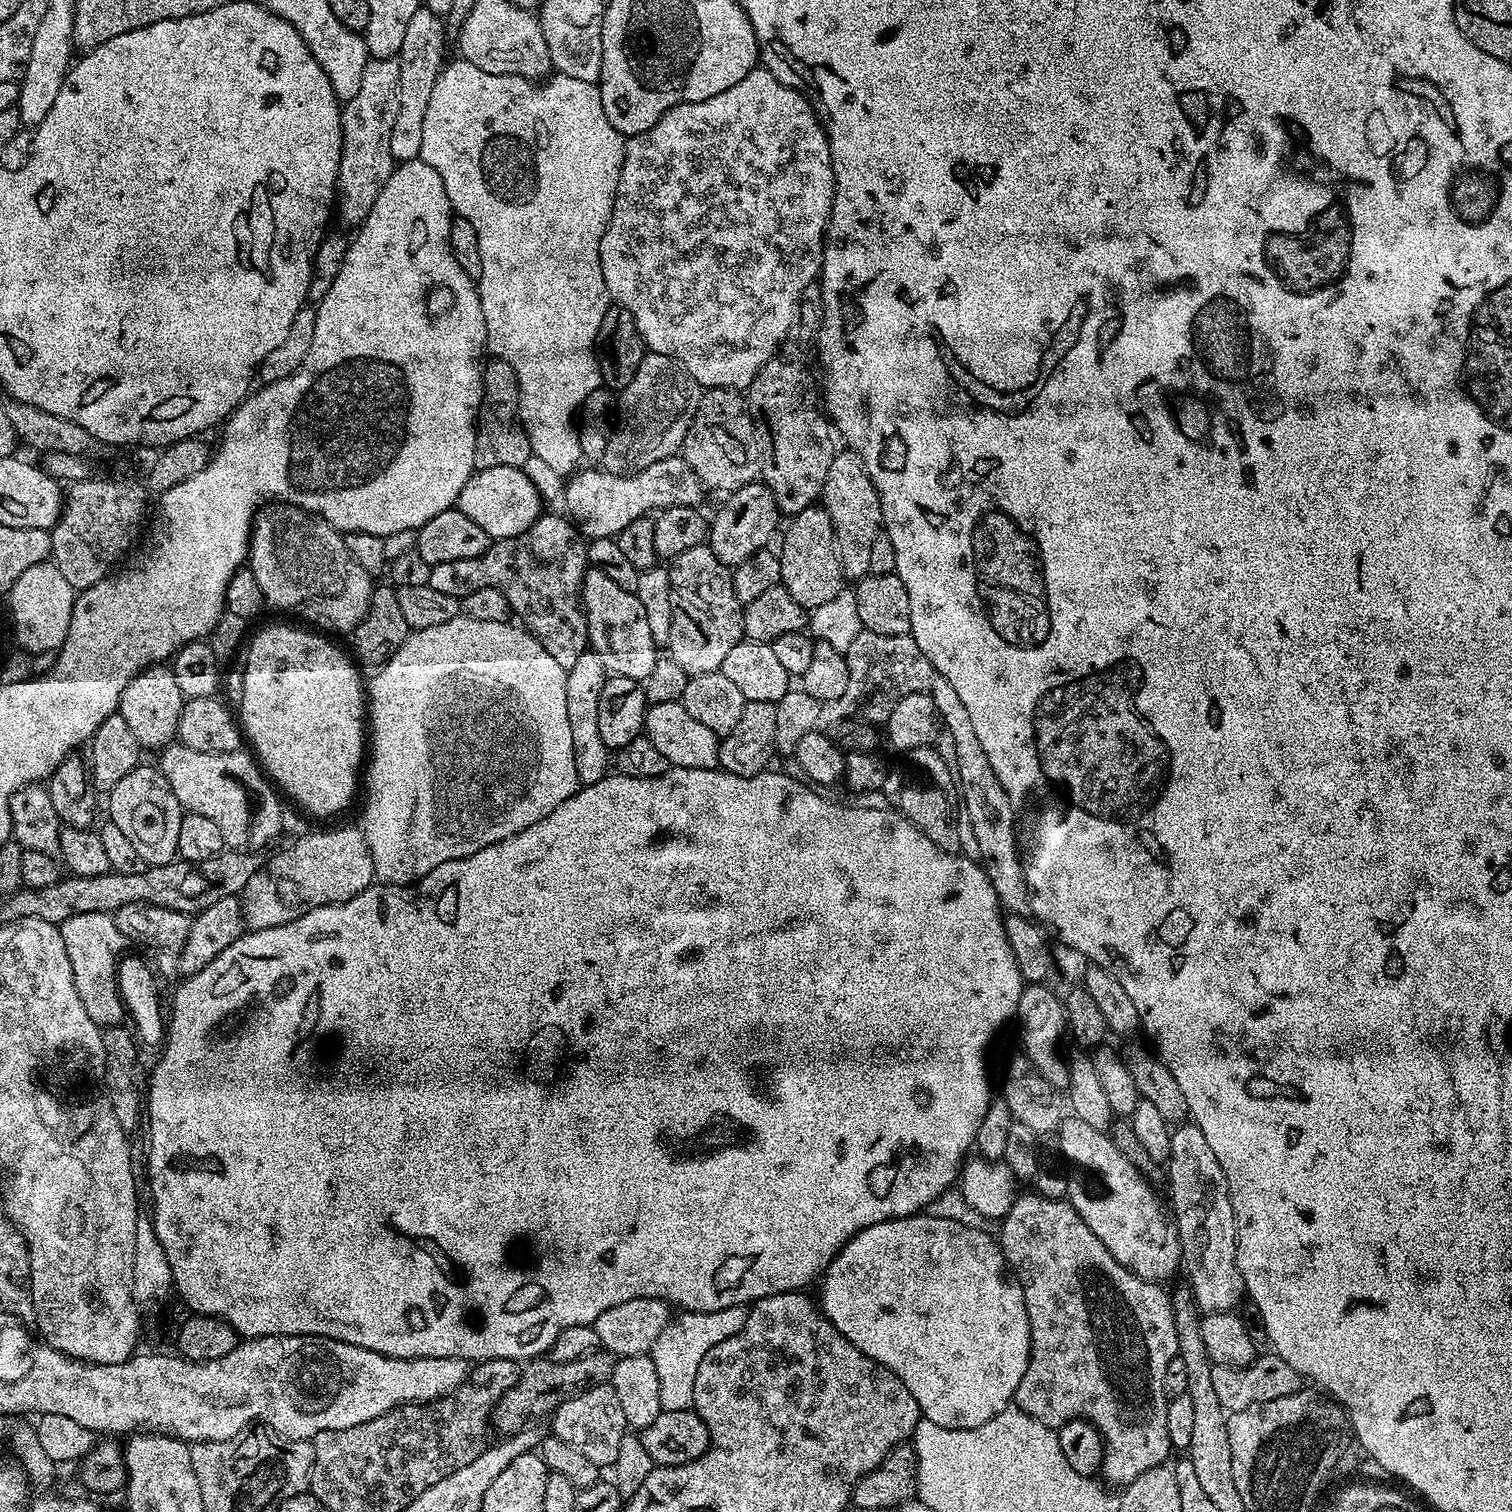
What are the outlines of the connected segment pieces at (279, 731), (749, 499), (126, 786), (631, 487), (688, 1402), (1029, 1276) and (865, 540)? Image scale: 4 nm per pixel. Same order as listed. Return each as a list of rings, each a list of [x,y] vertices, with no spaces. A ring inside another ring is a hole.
[[[276,624],[273,628],[262,629],[252,641],[251,639],[247,641],[248,657],[244,660],[244,681],[240,684],[238,720],[242,725],[242,732],[247,743],[248,740],[252,743],[251,751],[254,753],[255,759],[262,765],[263,771],[274,781],[275,787],[285,797],[288,795],[290,799],[297,800],[306,811],[313,812],[316,816],[332,816],[335,812],[342,811],[351,802],[352,795],[356,792],[356,775],[359,772],[361,775],[362,765],[366,760],[366,684],[363,679],[360,681],[361,669],[357,667],[353,657],[347,651],[344,653],[338,645],[331,644],[328,641],[331,639],[327,635],[316,630],[309,630],[307,627],[304,628],[291,628],[288,624]]]
[[[763,482],[742,486],[725,500],[728,501],[717,510],[716,517],[711,517],[706,543],[718,562],[735,566],[746,562],[750,554],[765,551],[770,534],[781,527],[782,513],[774,502],[774,494]]]
[[[137,766],[134,770],[130,770],[130,774],[126,774],[126,778],[122,778],[122,782],[118,782],[118,786],[114,786],[112,791],[107,793],[108,812],[112,815],[109,817],[111,823],[116,824],[118,830],[126,834],[126,838],[130,838],[131,844],[138,849],[138,854],[142,854],[142,858],[148,865],[170,864],[178,856],[176,847],[178,846],[178,826],[182,809],[178,798],[174,798],[174,790],[170,790],[170,782],[166,782],[159,767],[144,767]]]
[[[680,454],[662,458],[662,462],[654,462],[654,466],[646,466],[646,470],[630,476],[619,476],[603,470],[580,472],[574,476],[564,488],[564,504],[568,507],[566,512],[581,533],[594,540],[603,536],[615,538],[623,528],[630,526],[630,522],[651,513],[651,508],[663,510],[673,504],[690,508],[699,505],[699,500],[706,495],[704,485]]]
[[[727,1308],[713,1312],[685,1312],[673,1315],[666,1330],[658,1334],[658,1342],[654,1342],[650,1359],[652,1368],[656,1371],[654,1382],[658,1386],[658,1394],[662,1398],[663,1411],[689,1410],[694,1402],[694,1378],[698,1378],[698,1366],[702,1366],[702,1358],[718,1342],[726,1342],[742,1326],[748,1317],[748,1308]]]
[[[1039,1194],[1031,1195],[1017,1195],[1016,1199],[1012,1201],[1010,1210],[998,1224],[1000,1227],[998,1239],[1000,1249],[1004,1251],[1004,1261],[1008,1263],[1011,1275],[1015,1276],[1017,1282],[1022,1286],[1022,1294],[1030,1318],[1030,1338],[1032,1339],[1026,1374],[1022,1374],[1022,1382],[1018,1382],[1014,1404],[1021,1412],[1030,1414],[1030,1418],[1042,1422],[1048,1428],[1057,1430],[1071,1420],[1089,1420],[1100,1431],[1104,1439],[1103,1479],[1109,1485],[1123,1486],[1134,1482],[1134,1478],[1138,1478],[1138,1474],[1146,1474],[1146,1470],[1150,1470],[1154,1466],[1168,1464],[1170,1460],[1168,1455],[1173,1455],[1174,1452],[1170,1438],[1170,1426],[1166,1422],[1166,1410],[1170,1397],[1164,1393],[1162,1386],[1162,1378],[1166,1375],[1166,1366],[1170,1362],[1170,1358],[1177,1356],[1179,1350],[1178,1334],[1175,1333],[1175,1314],[1172,1311],[1169,1293],[1165,1290],[1163,1292],[1160,1289],[1163,1287],[1157,1281],[1143,1280],[1138,1274],[1134,1274],[1126,1266],[1122,1266],[1116,1261],[1114,1254],[1110,1254],[1110,1250],[1106,1250],[1106,1246],[1102,1246],[1102,1242],[1098,1242],[1098,1234],[1094,1234],[1094,1230],[1090,1230],[1090,1226],[1086,1226],[1086,1222],[1082,1222],[1082,1218],[1072,1209],[1072,1205],[1067,1199],[1055,1200]]]
[[[851,450],[843,451],[837,451],[830,462],[822,493],[822,507],[830,514],[836,553],[844,575],[849,581],[859,582],[870,573],[870,545],[876,536],[881,535],[884,519],[878,490],[874,482],[870,482],[859,454]]]

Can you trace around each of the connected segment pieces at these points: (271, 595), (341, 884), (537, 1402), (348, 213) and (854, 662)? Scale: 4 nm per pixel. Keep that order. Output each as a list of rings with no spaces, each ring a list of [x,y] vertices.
[[[276,502],[268,507],[255,517],[246,561],[247,567],[252,569],[254,578],[258,578],[258,586],[265,601],[271,607],[273,604],[274,607],[281,608],[292,616],[301,616],[302,619],[309,620],[304,622],[313,629],[323,630],[328,634],[355,632],[370,606],[374,587],[373,577],[369,576],[366,570],[362,570],[358,562],[354,562],[345,537],[326,521],[313,516],[310,512],[303,512],[300,508],[293,508],[290,504]]]
[[[328,828],[325,832],[308,832],[297,838],[293,844],[285,846],[281,852],[265,859],[259,870],[246,882],[242,893],[244,923],[252,930],[266,930],[274,926],[286,926],[286,922],[294,922],[294,918],[302,918],[302,914],[310,914],[310,910],[318,910],[322,906],[341,904],[362,890],[371,888],[376,871],[370,858],[370,846],[366,842],[363,831],[356,828]]]
[[[603,1350],[586,1354],[586,1358],[578,1358],[574,1362],[554,1362],[547,1358],[527,1361],[523,1365],[518,1382],[514,1382],[514,1386],[510,1386],[510,1390],[494,1406],[491,1427],[495,1431],[497,1428],[501,1437],[523,1432],[525,1428],[536,1422],[532,1420],[538,1419],[539,1416],[547,1417],[571,1396],[576,1396],[579,1392],[599,1384],[609,1383],[616,1369],[616,1361],[617,1357]]]
[[[390,58],[369,59],[366,70],[362,70],[362,87],[358,94],[343,105],[342,150],[340,151],[340,169],[336,179],[335,211],[338,220],[351,226],[359,226],[370,214],[378,194],[390,178],[394,161],[390,154],[390,130],[394,130],[394,118],[398,118],[398,74],[400,61]]]
[[[862,631],[854,638],[854,642],[850,643],[848,650],[846,651],[848,657],[848,669],[850,670],[850,686],[846,686],[846,694],[842,694],[842,698],[837,700],[819,700],[814,698],[810,694],[806,694],[802,690],[789,690],[782,699],[776,705],[776,713],[778,714],[776,728],[774,729],[774,742],[776,743],[777,753],[784,754],[795,753],[798,742],[801,741],[806,734],[811,732],[824,732],[831,729],[833,726],[840,723],[841,720],[851,720],[853,718],[857,720],[865,721],[873,726],[883,725],[890,718],[890,710],[894,710],[894,706],[898,706],[898,702],[902,702],[902,698],[906,698],[906,694],[914,694],[915,692],[928,692],[932,686],[932,677],[934,675],[932,670],[932,663],[926,658],[926,654],[922,654],[922,650],[918,650],[918,642],[914,642],[912,635],[907,636],[887,636],[886,634],[874,634],[873,632]]]

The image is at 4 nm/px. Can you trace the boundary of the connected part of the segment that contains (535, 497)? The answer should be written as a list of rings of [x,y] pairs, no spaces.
[[[494,466],[473,472],[460,491],[460,512],[466,514],[466,518],[472,519],[476,525],[482,526],[492,541],[522,534],[542,514],[540,492],[526,473],[524,468],[514,466]]]

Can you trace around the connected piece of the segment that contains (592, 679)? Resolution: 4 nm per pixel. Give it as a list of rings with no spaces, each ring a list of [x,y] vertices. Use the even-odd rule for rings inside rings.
[[[591,650],[584,652],[582,658],[567,669],[566,715],[570,717],[570,734],[574,734],[574,762],[578,766],[581,785],[593,784],[610,772],[610,750],[606,742],[602,742],[602,734],[598,730],[598,697],[602,695],[602,686],[610,673],[602,658]]]

